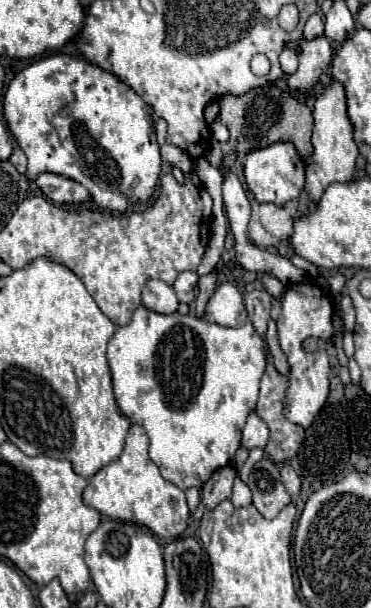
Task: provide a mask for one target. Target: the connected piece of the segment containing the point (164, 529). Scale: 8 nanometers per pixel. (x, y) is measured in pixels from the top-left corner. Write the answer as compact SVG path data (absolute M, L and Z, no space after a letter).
M133 424L121 456L89 478L89 484L83 490L83 504L109 518L143 524L159 538L177 538L185 530L189 518L185 492L161 478L159 468L149 460L147 448L149 440L145 430L139 424Z

